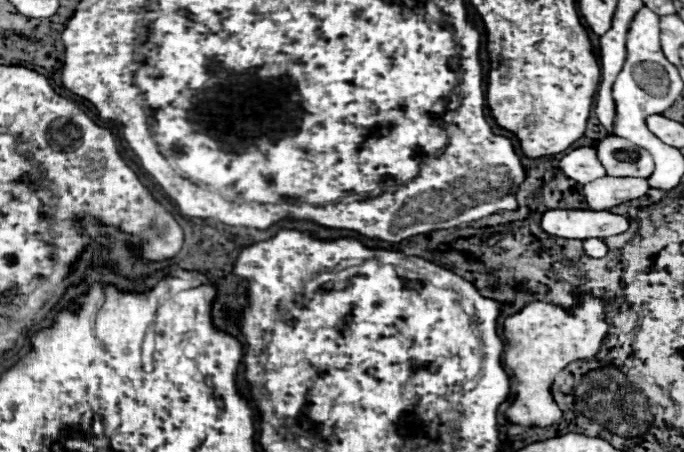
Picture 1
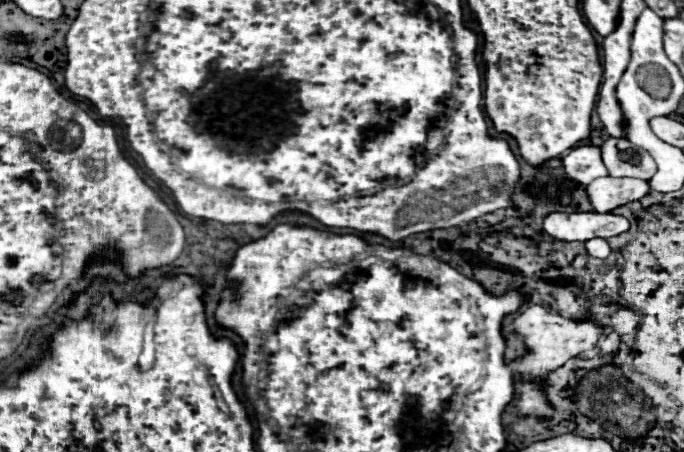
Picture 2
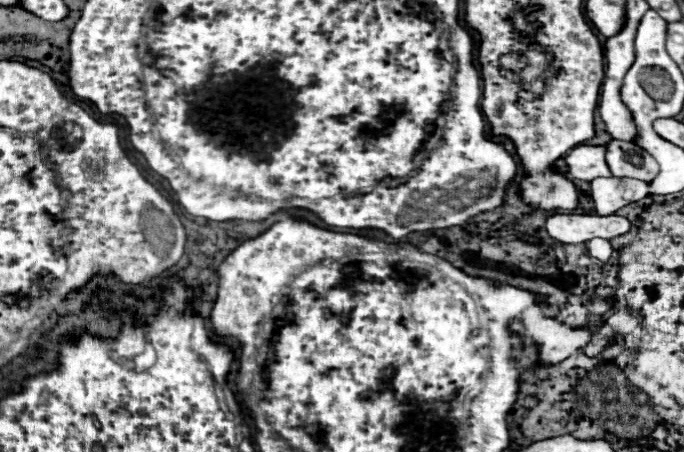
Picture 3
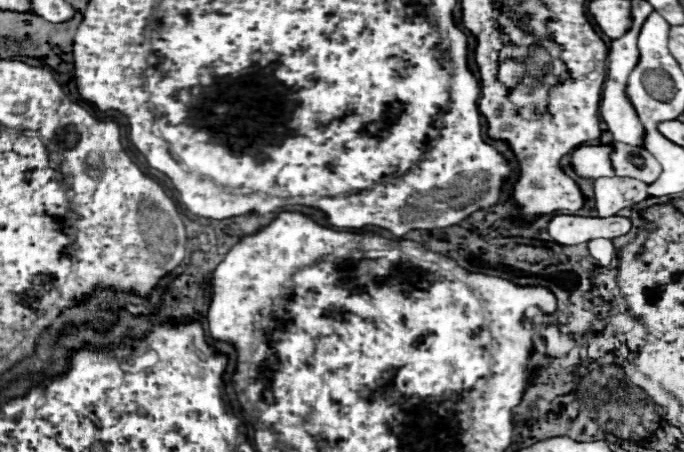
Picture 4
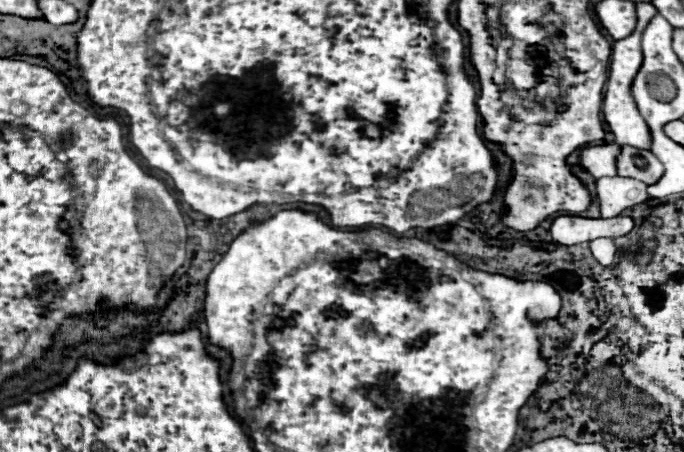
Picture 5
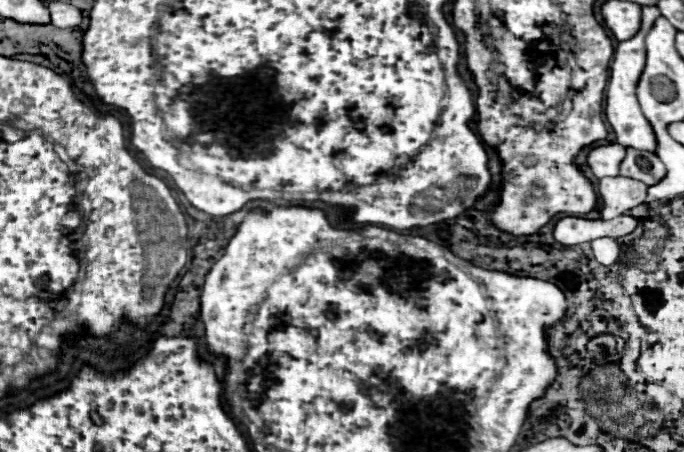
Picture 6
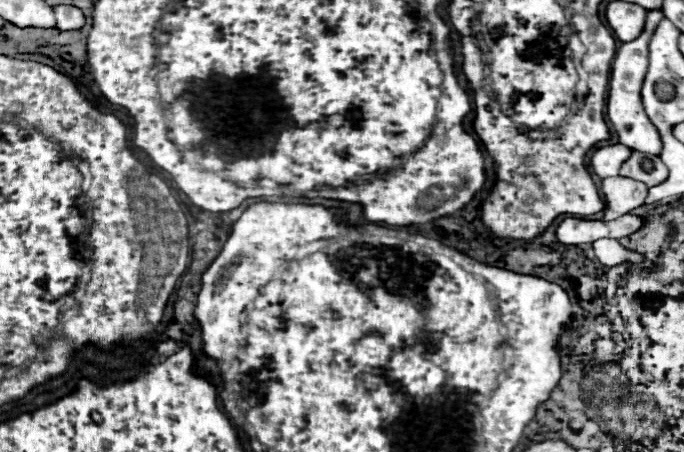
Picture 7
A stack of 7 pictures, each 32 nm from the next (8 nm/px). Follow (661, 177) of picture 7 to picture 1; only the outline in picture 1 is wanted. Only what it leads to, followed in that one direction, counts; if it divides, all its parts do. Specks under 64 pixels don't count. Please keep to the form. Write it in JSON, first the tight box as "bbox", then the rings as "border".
{"bbox":[598,136,654,178],"border":[[[606,136],[598,146],[598,160],[604,164],[608,176],[634,176],[650,178],[654,172],[654,160],[648,150],[632,144],[620,136]]]}

